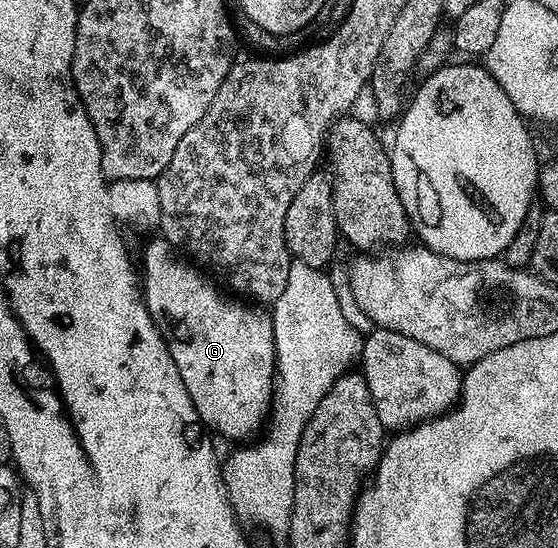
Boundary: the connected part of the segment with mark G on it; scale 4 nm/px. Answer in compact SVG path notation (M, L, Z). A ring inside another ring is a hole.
M157 238L144 252L142 291L148 313L152 315L160 335L168 344L170 354L178 366L178 374L182 374L182 382L186 382L186 390L198 410L205 429L211 430L217 437L220 435L228 440L240 440L243 436L250 435L260 423L261 425L265 423L274 399L274 381L278 373L276 339L271 315L251 303L241 302L239 299L227 300L211 284L213 283L211 279L203 280L199 276L201 273L187 259L179 260L175 255L179 256L171 242L163 238Z

